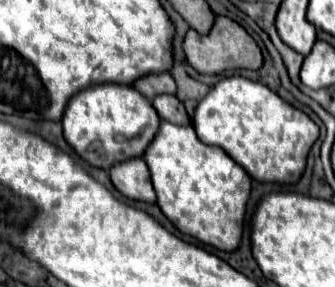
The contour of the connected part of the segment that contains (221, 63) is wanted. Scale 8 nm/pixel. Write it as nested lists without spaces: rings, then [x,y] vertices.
[[[217,16],[213,30],[207,36],[197,34],[195,30],[189,30],[183,42],[183,50],[187,56],[187,62],[199,72],[199,74],[221,74],[225,70],[259,70],[263,66],[263,54],[257,46],[257,42],[241,28],[237,22]]]

